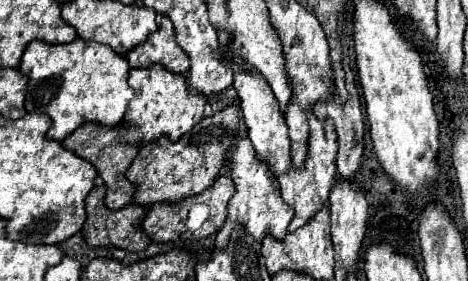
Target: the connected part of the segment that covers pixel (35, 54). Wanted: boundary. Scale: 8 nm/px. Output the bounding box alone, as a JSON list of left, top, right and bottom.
[18,39,134,141]

